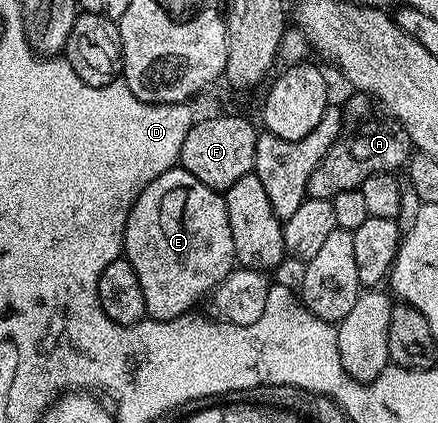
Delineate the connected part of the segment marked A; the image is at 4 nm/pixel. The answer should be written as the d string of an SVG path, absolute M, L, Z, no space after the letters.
M353 93L343 103L341 134L335 145L327 149L319 165L315 165L315 173L309 178L308 198L333 200L339 193L358 190L374 173L393 173L398 170L396 167L404 168L409 162L409 135L396 119L382 114L374 100L364 93Z

